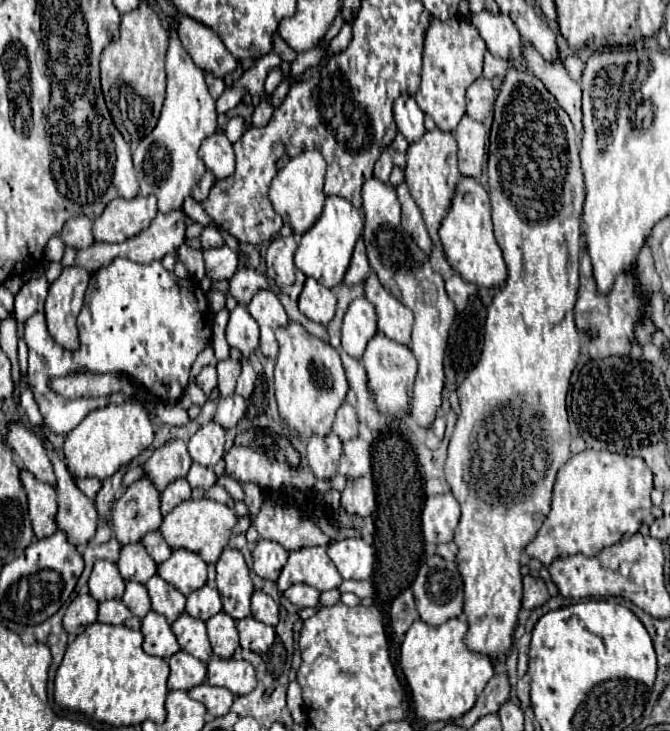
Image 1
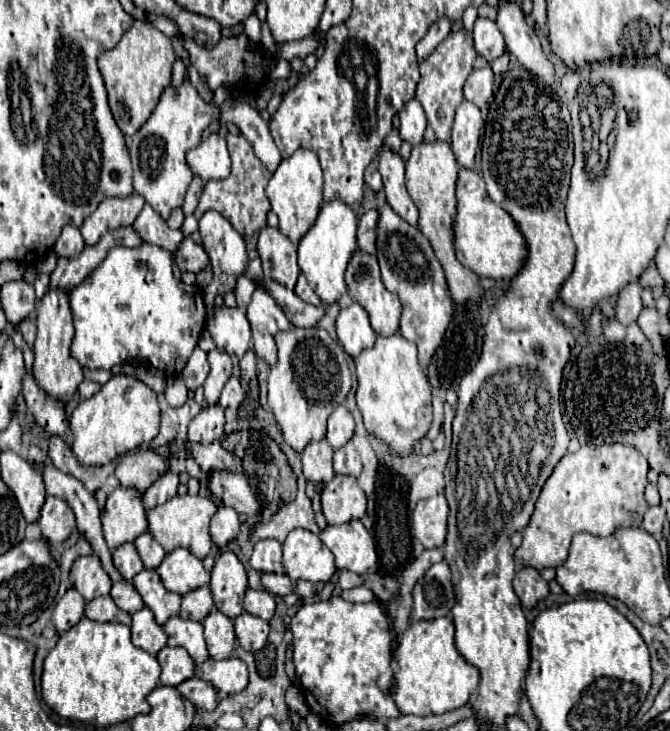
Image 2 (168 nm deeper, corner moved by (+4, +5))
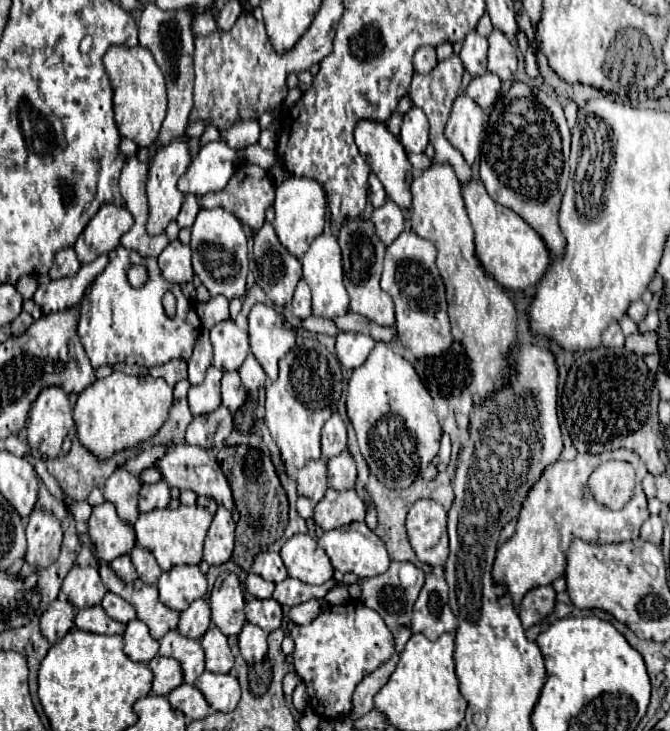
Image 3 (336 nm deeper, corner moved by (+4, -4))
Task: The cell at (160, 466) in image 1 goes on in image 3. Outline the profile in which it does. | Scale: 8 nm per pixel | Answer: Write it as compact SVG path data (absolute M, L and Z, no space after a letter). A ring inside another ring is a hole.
M117 467L115 473L107 479L105 483L105 489L103 489L103 495L107 501L111 501L115 507L117 507L117 513L119 517L133 525L137 519L139 519L139 507L137 507L137 501L139 501L139 491L141 491L141 479L139 475L131 473L129 469L125 467Z

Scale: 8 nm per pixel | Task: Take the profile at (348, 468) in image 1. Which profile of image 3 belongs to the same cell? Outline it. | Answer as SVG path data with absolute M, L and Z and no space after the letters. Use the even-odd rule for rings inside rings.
M347 449L327 461L327 479L329 479L329 487L333 487L337 491L355 487L357 469L355 469L355 461Z

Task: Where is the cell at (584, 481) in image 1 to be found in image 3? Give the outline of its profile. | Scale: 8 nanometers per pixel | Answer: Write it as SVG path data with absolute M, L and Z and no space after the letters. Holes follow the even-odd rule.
M617 449L601 455L589 455L589 453L577 455L569 463L557 461L555 465L547 467L547 471L541 475L541 479L535 483L535 487L529 491L527 499L523 501L523 509L519 515L517 531L513 539L509 543L503 543L495 557L493 577L495 581L503 581L507 585L513 603L519 605L523 595L531 587L551 585L557 577L563 575L567 547L575 537L593 545L607 545L607 543L637 539L645 517L649 517L649 511L645 511L647 509L645 493L641 489L641 479L645 477L645 473L647 469L639 459L639 455L627 449ZM611 459L621 459L631 463L637 473L635 493L631 501L619 511L601 507L593 499L593 493L589 491L589 485L587 485L587 479L599 467L599 461L611 461Z

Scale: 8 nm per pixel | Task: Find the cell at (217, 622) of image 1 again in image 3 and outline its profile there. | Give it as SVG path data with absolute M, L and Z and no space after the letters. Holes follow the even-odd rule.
M211 625L207 633L201 637L201 645L205 649L205 663L207 671L211 673L229 673L233 667L233 653L227 643L227 637Z

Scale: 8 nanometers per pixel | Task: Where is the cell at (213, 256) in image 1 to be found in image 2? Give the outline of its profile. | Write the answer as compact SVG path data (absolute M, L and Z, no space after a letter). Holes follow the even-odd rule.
M185 238L179 244L179 250L175 250L173 260L177 262L177 266L183 272L201 272L205 266L209 266L209 258L207 252L203 250L203 246L199 246L197 242L193 242L191 238Z

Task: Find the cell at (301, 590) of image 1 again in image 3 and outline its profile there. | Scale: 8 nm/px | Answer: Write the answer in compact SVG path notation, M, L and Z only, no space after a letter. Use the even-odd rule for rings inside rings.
M249 573L247 575L247 589L257 599L271 599L273 597L273 591L275 591L275 583L269 583L263 577Z

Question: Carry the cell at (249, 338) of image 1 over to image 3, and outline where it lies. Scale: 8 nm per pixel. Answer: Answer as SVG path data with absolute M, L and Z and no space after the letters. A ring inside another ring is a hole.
M227 319L217 323L211 329L213 343L213 365L221 371L239 369L249 353L249 335L245 329L239 329L235 321Z

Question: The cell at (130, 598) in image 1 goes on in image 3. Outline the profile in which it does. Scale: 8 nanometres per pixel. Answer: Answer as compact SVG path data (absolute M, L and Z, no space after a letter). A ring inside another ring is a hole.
M111 591L103 597L101 607L107 611L107 615L109 615L109 617L113 617L113 619L115 619L115 621L119 621L119 623L129 623L131 619L135 619L135 617L137 617L135 607L133 607L131 603L127 603L125 599L121 599L119 595L111 593Z

